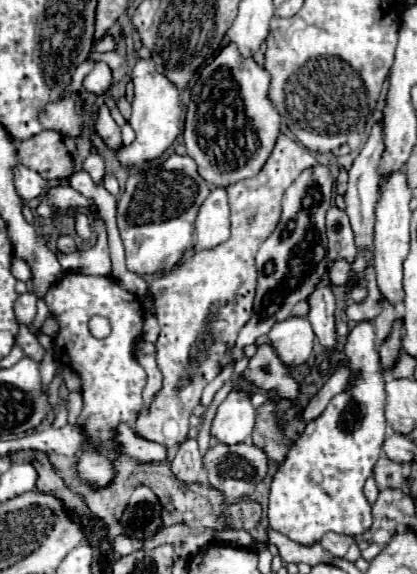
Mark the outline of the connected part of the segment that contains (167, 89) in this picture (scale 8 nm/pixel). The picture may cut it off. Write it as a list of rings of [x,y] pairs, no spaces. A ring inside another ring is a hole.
[[[139,60],[133,68],[133,84],[135,84],[135,98],[133,98],[133,112],[131,112],[131,118],[129,118],[129,124],[133,126],[137,138],[129,144],[129,146],[123,146],[119,152],[117,152],[117,160],[121,162],[123,168],[135,168],[135,166],[141,166],[149,160],[155,160],[159,158],[173,142],[175,138],[179,136],[181,132],[181,102],[179,102],[179,90],[163,76],[155,70],[155,64],[153,60]]]

